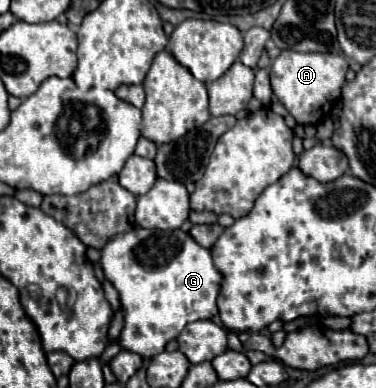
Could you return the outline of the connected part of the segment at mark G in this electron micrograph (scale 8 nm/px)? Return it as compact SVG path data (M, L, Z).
M136 227L108 241L100 263L106 279L120 293L124 327L118 343L122 349L138 353L144 359L162 353L166 343L176 339L188 323L218 315L216 299L224 275L214 267L210 251L182 229L160 231Z

